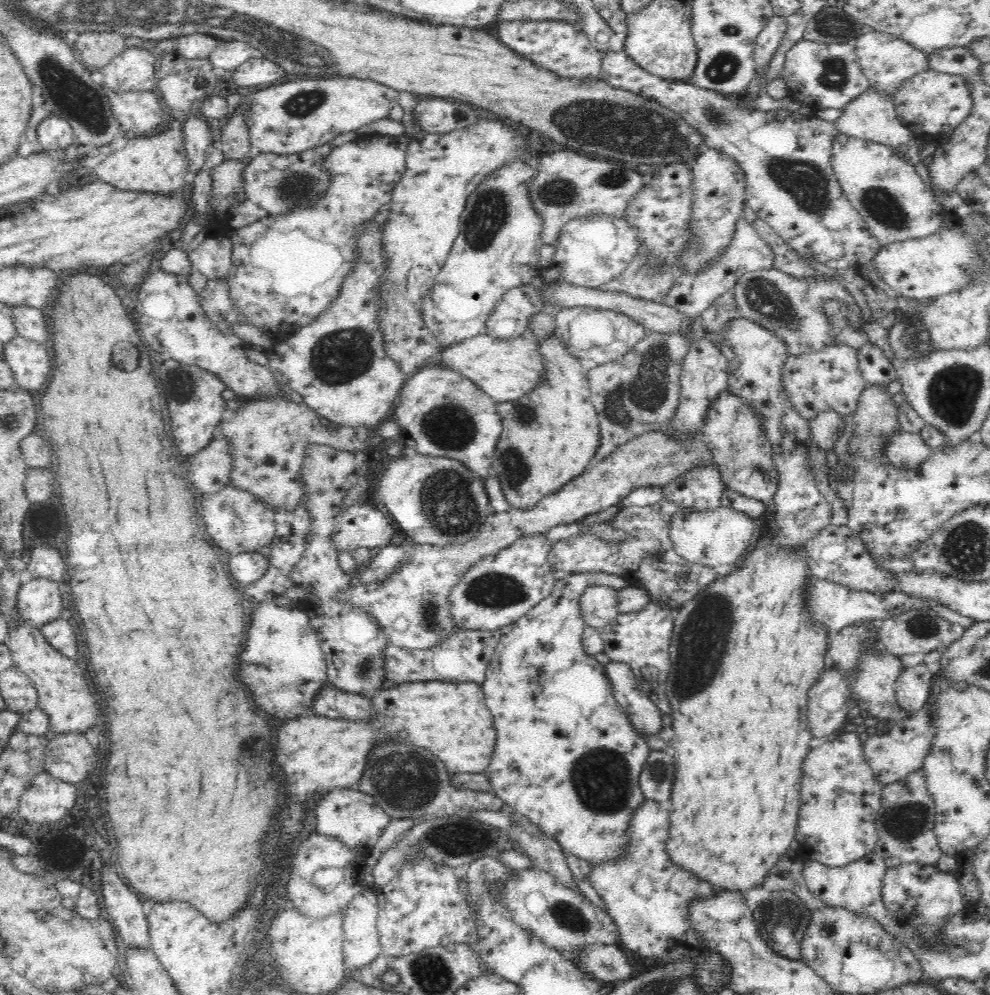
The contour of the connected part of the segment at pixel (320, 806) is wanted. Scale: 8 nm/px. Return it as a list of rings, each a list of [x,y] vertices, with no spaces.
[[[357,787],[333,788],[317,802],[315,813],[316,832],[337,838],[351,849],[373,847],[392,820],[370,795],[363,793]]]

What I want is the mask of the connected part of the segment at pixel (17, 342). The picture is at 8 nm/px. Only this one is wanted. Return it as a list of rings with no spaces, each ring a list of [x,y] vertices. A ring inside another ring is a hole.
[[[14,336],[1,351],[14,373],[14,386],[26,390],[40,390],[52,372],[50,354],[46,344]]]

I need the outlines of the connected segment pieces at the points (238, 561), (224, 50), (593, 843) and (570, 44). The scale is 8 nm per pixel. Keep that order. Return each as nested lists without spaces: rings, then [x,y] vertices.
[[[265,551],[242,552],[234,554],[230,558],[230,564],[226,564],[226,569],[230,568],[232,576],[240,584],[250,585],[256,580],[260,580],[266,574],[269,567],[268,556]]]
[[[218,39],[218,44],[208,59],[212,66],[232,72],[247,60],[260,56],[260,51],[246,42]]]
[[[584,572],[578,574],[566,575],[564,578],[557,580],[554,589],[550,596],[541,600],[540,604],[536,604],[534,608],[531,608],[526,615],[522,618],[518,618],[514,622],[514,626],[510,632],[505,635],[501,635],[501,639],[496,646],[496,650],[492,653],[490,664],[488,664],[488,670],[486,673],[485,681],[481,684],[484,694],[486,694],[486,706],[488,710],[492,712],[494,716],[494,724],[496,724],[496,730],[498,730],[498,744],[496,744],[496,750],[494,750],[494,756],[492,756],[492,764],[486,768],[486,776],[489,783],[492,785],[494,792],[513,810],[518,811],[524,815],[532,823],[540,827],[544,833],[548,836],[552,836],[556,839],[556,842],[560,846],[564,854],[570,853],[588,861],[592,865],[602,864],[609,860],[616,860],[623,857],[629,838],[627,835],[627,828],[629,820],[633,815],[633,812],[641,806],[645,798],[639,785],[639,778],[643,770],[643,765],[648,762],[648,755],[650,749],[646,743],[647,738],[640,736],[633,728],[633,724],[622,709],[619,707],[617,701],[613,698],[613,690],[610,684],[608,688],[608,694],[606,694],[606,702],[600,704],[596,710],[592,710],[590,716],[584,717],[582,714],[582,706],[578,706],[572,698],[566,698],[566,696],[544,696],[544,684],[546,682],[552,682],[554,676],[566,668],[574,666],[576,662],[583,662],[584,664],[590,664],[605,674],[605,667],[596,661],[594,657],[588,656],[582,646],[582,636],[585,628],[584,619],[582,619],[582,613],[580,613],[580,599],[584,595],[584,592],[592,586],[606,586],[616,591],[627,588],[631,582],[623,579],[616,574],[606,574],[606,572]]]
[[[512,20],[500,24],[498,38],[508,49],[540,68],[547,68],[560,78],[601,78],[603,53],[592,46],[587,35],[577,25],[563,20]]]

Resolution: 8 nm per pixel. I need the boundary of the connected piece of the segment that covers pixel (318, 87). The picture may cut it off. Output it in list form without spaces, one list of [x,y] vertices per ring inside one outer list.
[[[342,76],[326,79],[300,77],[296,81],[272,84],[272,88],[266,88],[256,96],[256,100],[264,104],[264,110],[246,116],[249,139],[260,153],[292,156],[328,144],[332,138],[340,136],[338,132],[358,131],[370,122],[389,118],[390,110],[399,106],[398,93],[384,84]]]

